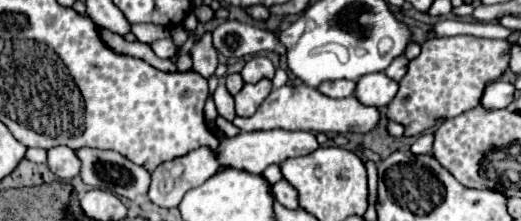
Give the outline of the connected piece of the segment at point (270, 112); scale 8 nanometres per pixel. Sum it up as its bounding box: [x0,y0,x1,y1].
[233,84,381,134]

